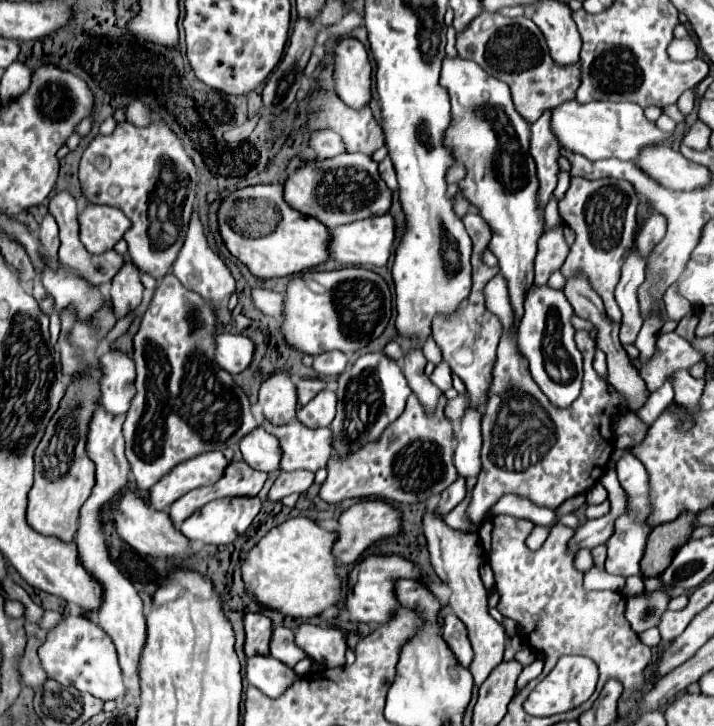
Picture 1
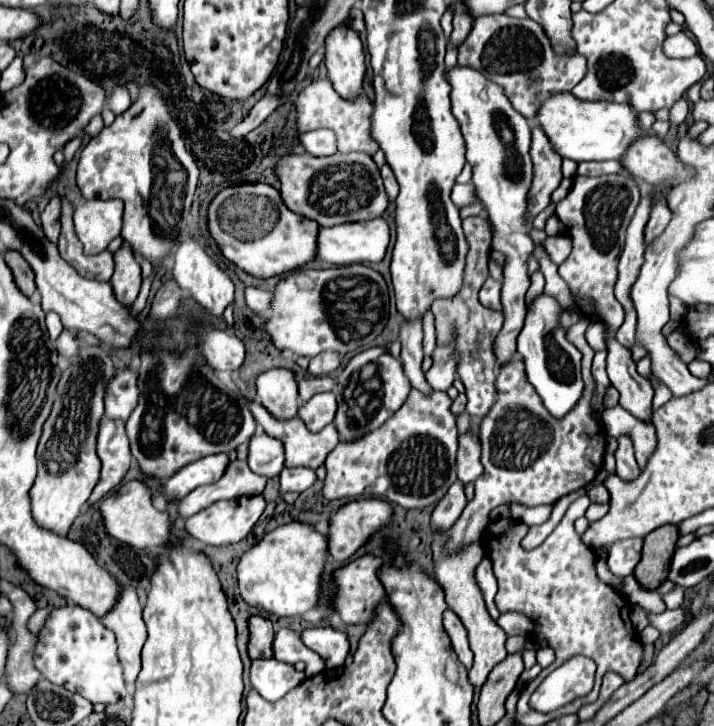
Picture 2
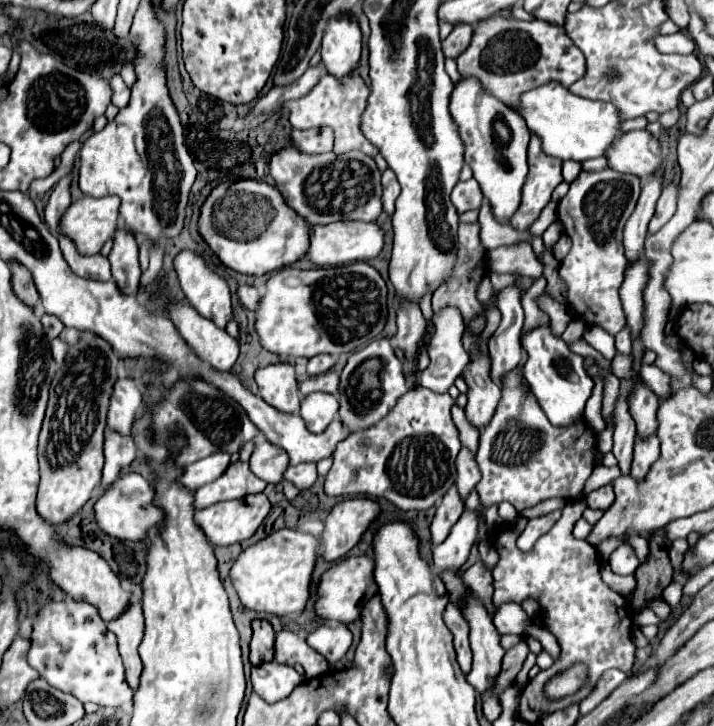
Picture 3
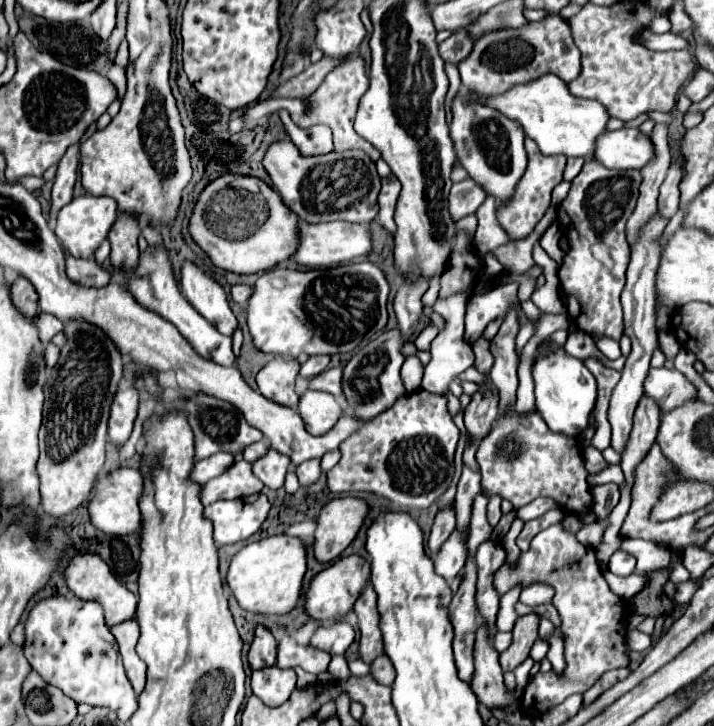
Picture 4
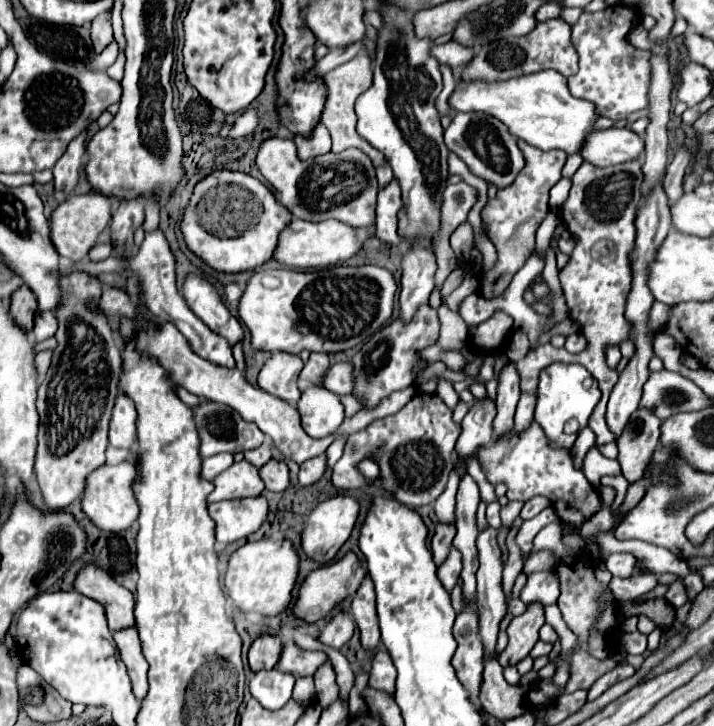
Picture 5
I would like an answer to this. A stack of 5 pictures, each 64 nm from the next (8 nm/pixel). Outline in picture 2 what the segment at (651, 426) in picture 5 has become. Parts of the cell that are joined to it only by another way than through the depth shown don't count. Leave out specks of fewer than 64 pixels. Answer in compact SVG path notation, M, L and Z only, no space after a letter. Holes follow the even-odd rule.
M608 336L608 376L620 392L620 406L642 422L652 420L652 384L636 372L632 352Z

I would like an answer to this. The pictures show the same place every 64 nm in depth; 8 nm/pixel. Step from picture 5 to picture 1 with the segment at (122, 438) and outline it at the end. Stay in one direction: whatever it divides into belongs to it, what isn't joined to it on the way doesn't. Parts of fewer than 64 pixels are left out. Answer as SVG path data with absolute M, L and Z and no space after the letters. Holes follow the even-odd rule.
M110 350L100 358L102 364L102 380L100 380L100 388L102 388L102 406L106 408L108 414L126 414L130 408L132 398L136 396L136 388L134 388L134 378L136 378L136 370L134 370L134 362L128 354Z

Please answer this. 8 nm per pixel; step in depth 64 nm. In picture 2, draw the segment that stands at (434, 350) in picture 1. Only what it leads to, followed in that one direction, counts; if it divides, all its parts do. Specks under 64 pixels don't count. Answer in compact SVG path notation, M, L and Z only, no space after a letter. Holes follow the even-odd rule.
M428 310L424 314L424 354L430 356L436 346L436 328L434 328L434 316Z

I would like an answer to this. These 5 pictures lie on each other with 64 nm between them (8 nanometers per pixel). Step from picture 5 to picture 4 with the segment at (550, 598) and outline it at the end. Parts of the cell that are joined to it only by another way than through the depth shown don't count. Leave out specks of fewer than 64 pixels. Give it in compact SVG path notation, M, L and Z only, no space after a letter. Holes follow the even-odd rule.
M532 582L530 586L526 586L520 594L520 602L528 604L528 606L540 606L540 604L550 604L554 596L554 588L546 582Z

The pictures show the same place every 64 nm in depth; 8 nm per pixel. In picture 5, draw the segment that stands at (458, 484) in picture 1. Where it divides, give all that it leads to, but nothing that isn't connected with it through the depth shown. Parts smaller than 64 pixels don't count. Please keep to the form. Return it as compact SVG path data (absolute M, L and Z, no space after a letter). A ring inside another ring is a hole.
M438 524L436 532L432 536L432 552L434 552L434 562L440 566L452 548L452 538L454 538L454 526L444 526Z

